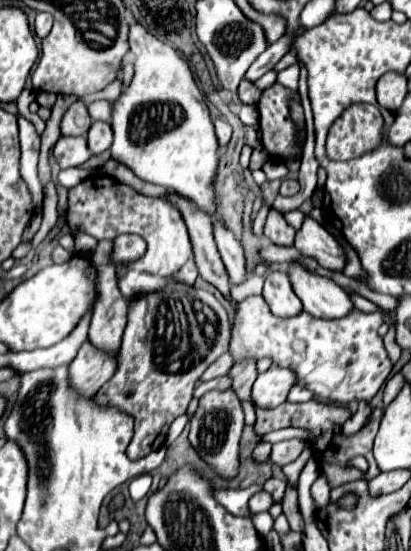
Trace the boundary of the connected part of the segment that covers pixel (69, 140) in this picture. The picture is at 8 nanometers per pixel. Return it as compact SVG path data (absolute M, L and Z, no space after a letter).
M62 136L56 144L54 144L54 158L58 162L58 166L64 168L72 168L72 166L82 166L88 158L90 158L90 150L86 148L86 138L82 136Z

